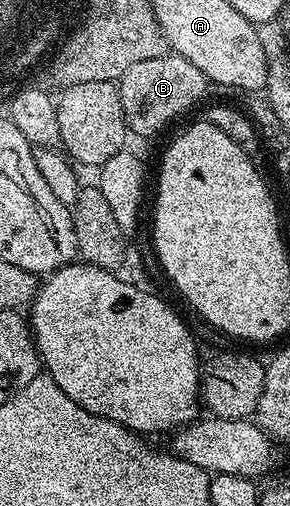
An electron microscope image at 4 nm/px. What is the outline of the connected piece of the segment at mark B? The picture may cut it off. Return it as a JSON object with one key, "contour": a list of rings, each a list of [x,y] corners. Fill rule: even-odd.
{"contour":[[[175,52],[132,64],[118,81],[121,110],[127,129],[134,135],[158,133],[168,122],[192,107],[204,94],[208,81],[192,62]]]}

